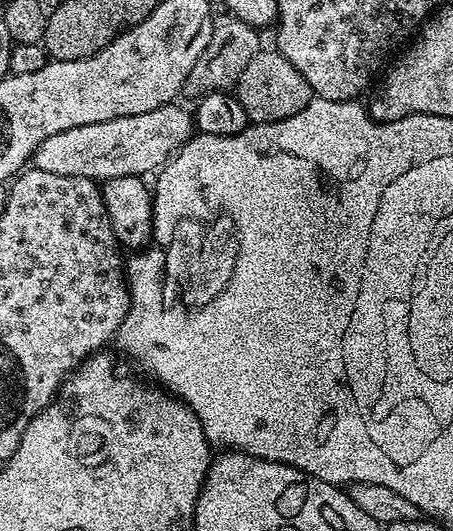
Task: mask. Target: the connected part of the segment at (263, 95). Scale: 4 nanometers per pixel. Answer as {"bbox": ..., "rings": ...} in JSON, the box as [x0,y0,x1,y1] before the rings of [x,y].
{"bbox":[234,48,314,124],"rings":[[[262,48],[254,56],[254,60],[246,64],[242,76],[238,76],[234,93],[242,108],[246,108],[246,116],[252,124],[286,120],[286,116],[294,116],[294,112],[302,112],[302,108],[306,108],[306,104],[310,104],[314,97],[310,84],[306,84],[306,76],[302,76],[302,72],[298,72],[298,68],[294,68],[294,64],[290,64],[290,60],[286,60],[286,56],[282,56],[275,48],[269,48],[269,50]]]}

